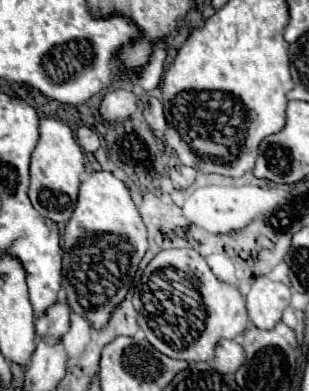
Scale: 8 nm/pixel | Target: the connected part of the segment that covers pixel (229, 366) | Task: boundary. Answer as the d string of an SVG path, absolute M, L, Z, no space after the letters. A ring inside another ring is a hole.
M220 340L216 346L216 356L214 356L214 368L222 374L234 374L242 364L246 356L238 340Z

